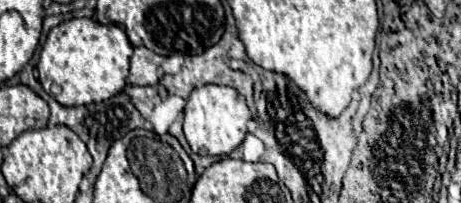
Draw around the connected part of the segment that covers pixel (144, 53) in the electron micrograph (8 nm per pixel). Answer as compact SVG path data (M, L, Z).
M135 47L130 58L128 83L131 85L155 85L163 77L163 57L147 47Z

